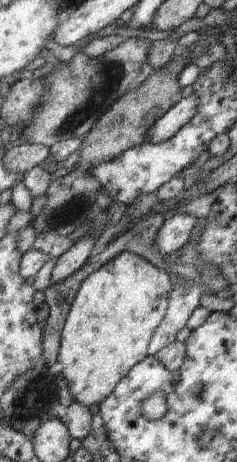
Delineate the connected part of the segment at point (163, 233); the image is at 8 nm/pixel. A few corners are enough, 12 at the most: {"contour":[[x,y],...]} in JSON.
{"contour":[[172,214],[157,229],[155,250],[176,252],[188,242],[196,217]]}

